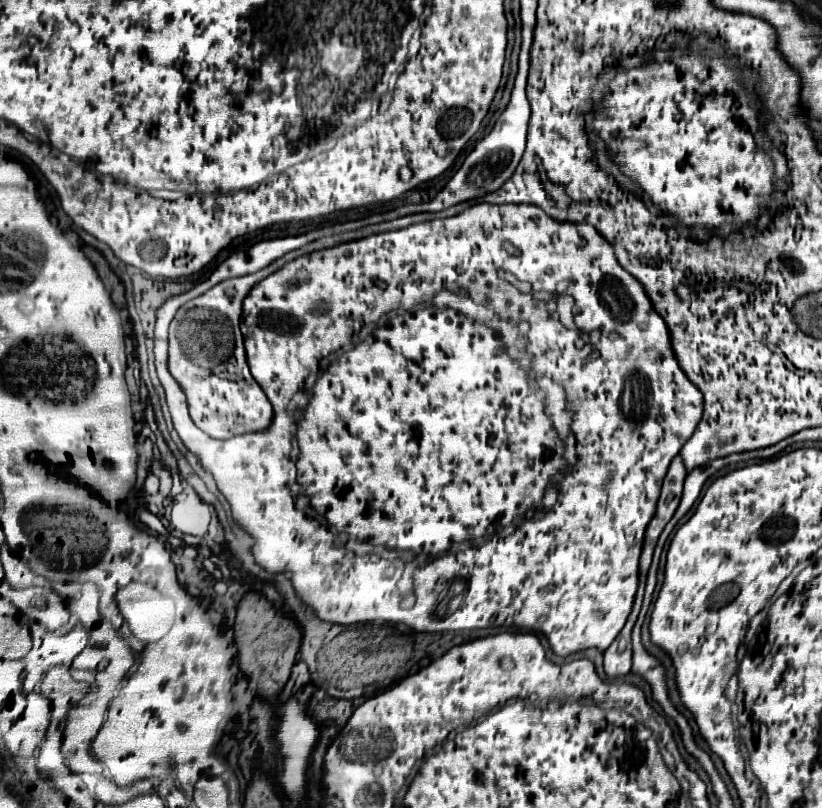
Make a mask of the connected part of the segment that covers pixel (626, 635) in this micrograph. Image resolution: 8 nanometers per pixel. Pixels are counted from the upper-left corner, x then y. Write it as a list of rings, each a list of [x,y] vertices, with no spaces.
[[[642,590],[636,592],[636,602],[632,606],[632,614],[628,616],[628,622],[624,624],[624,630],[618,634],[616,642],[612,642],[612,646],[604,652],[604,672],[608,678],[620,678],[630,672],[630,662],[632,662],[630,632],[640,612],[640,604],[642,604]]]

